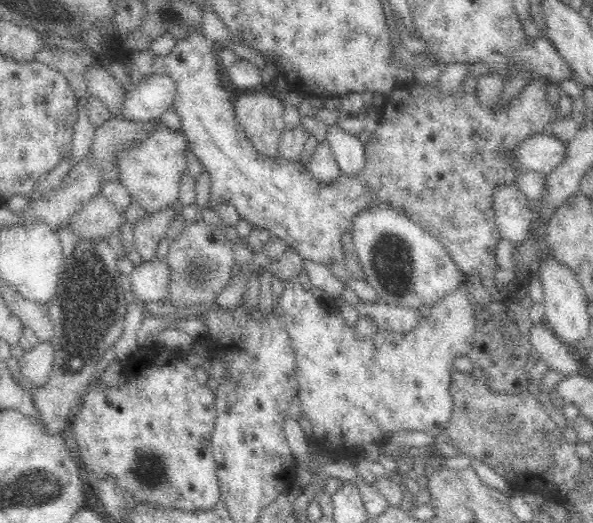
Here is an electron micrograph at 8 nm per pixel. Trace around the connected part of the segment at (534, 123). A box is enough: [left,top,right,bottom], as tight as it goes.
[123,29,556,289]

